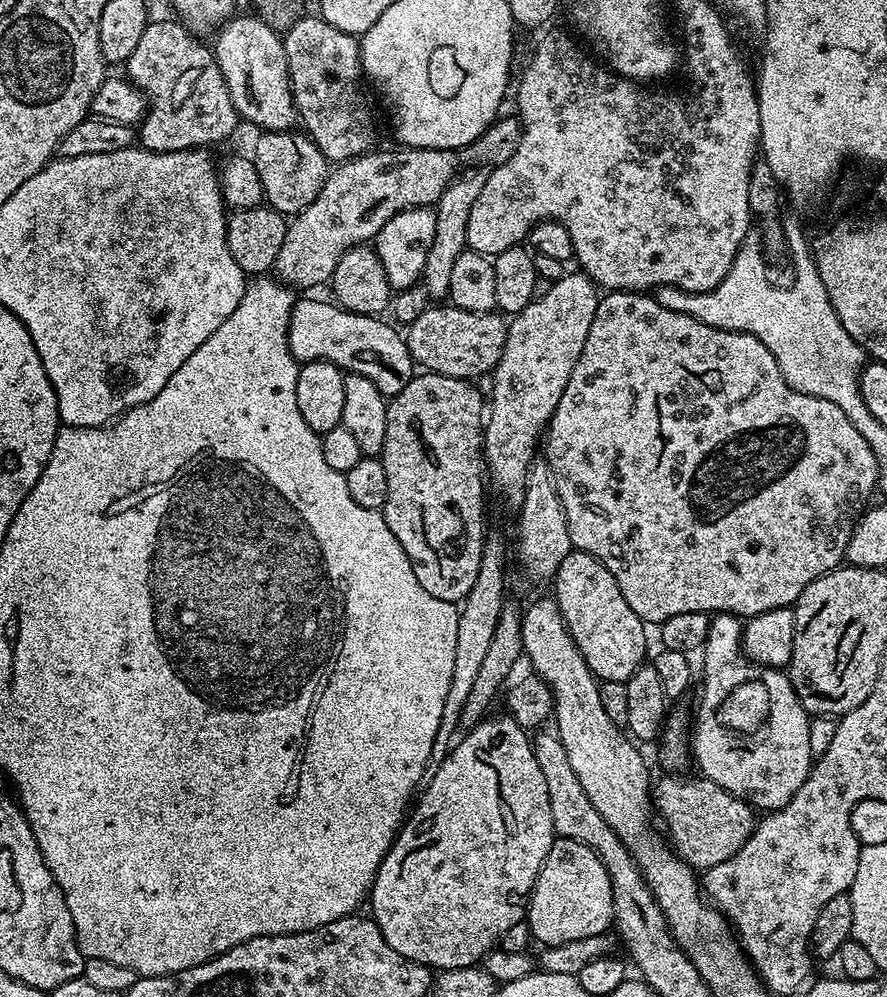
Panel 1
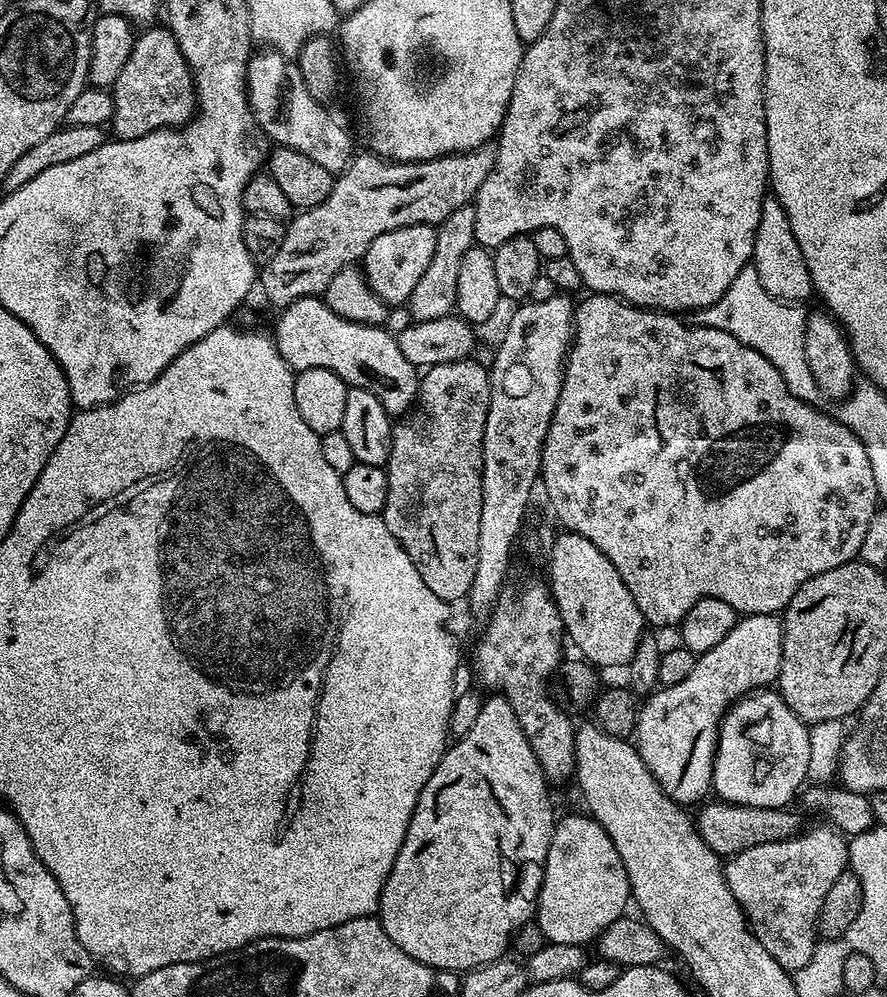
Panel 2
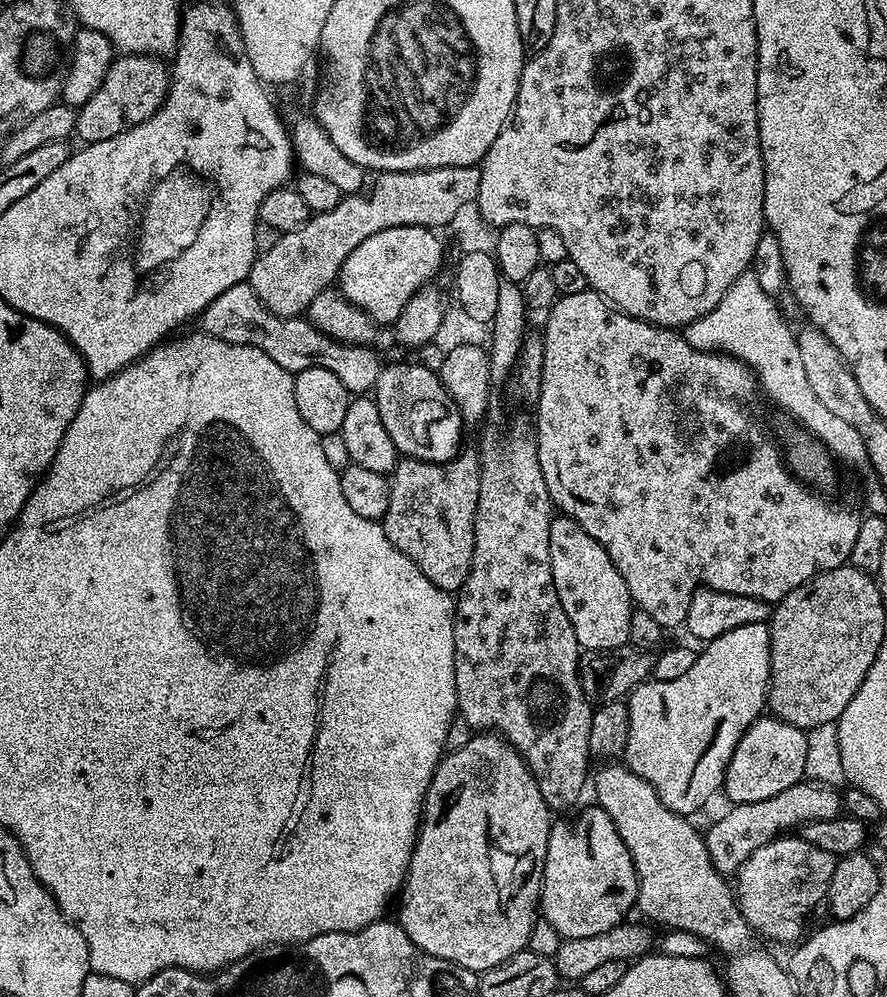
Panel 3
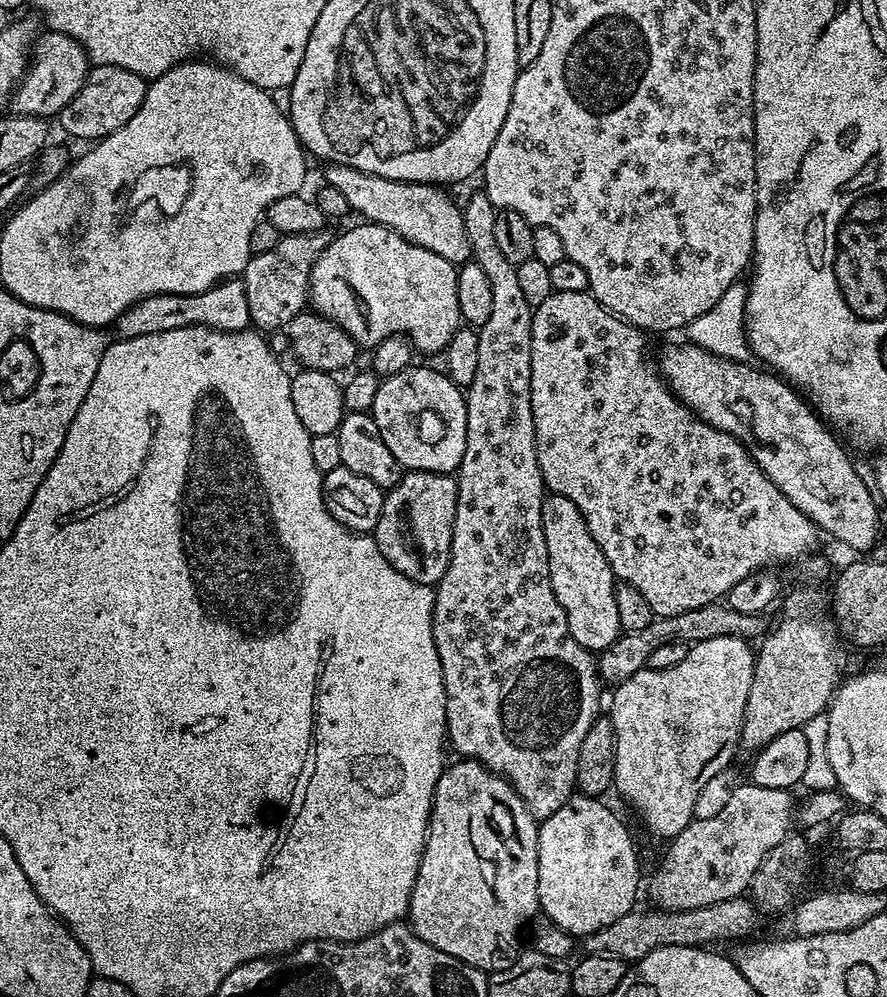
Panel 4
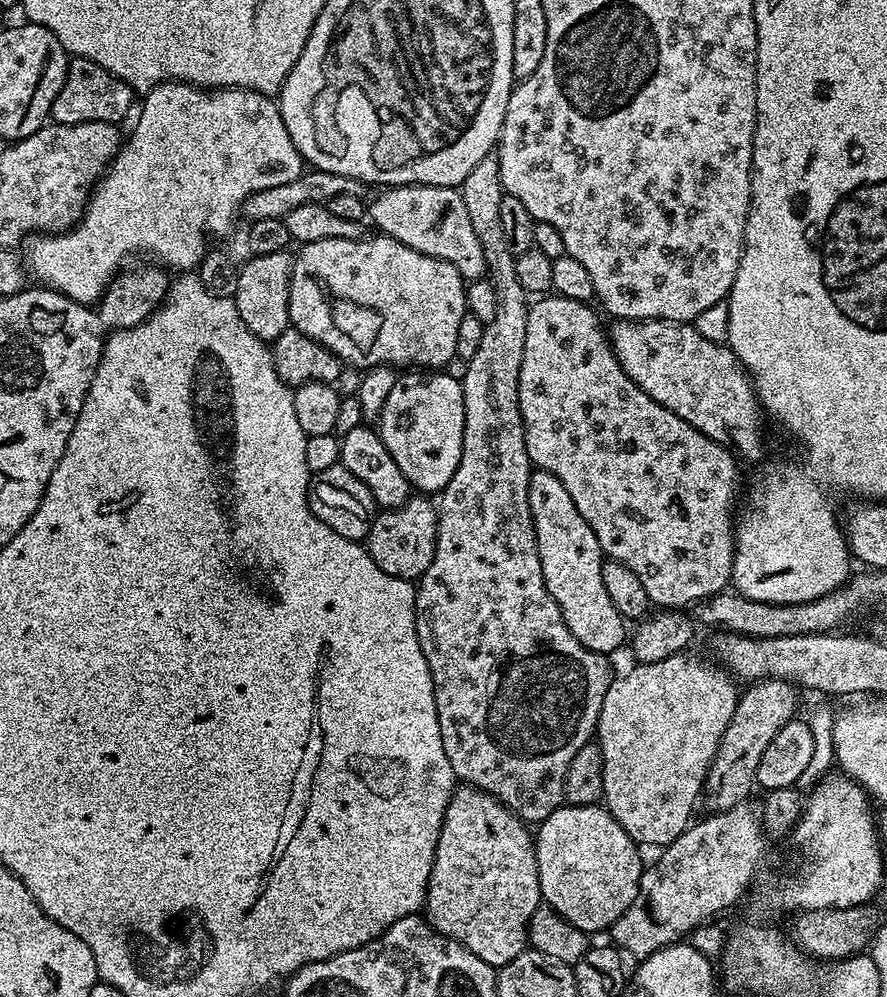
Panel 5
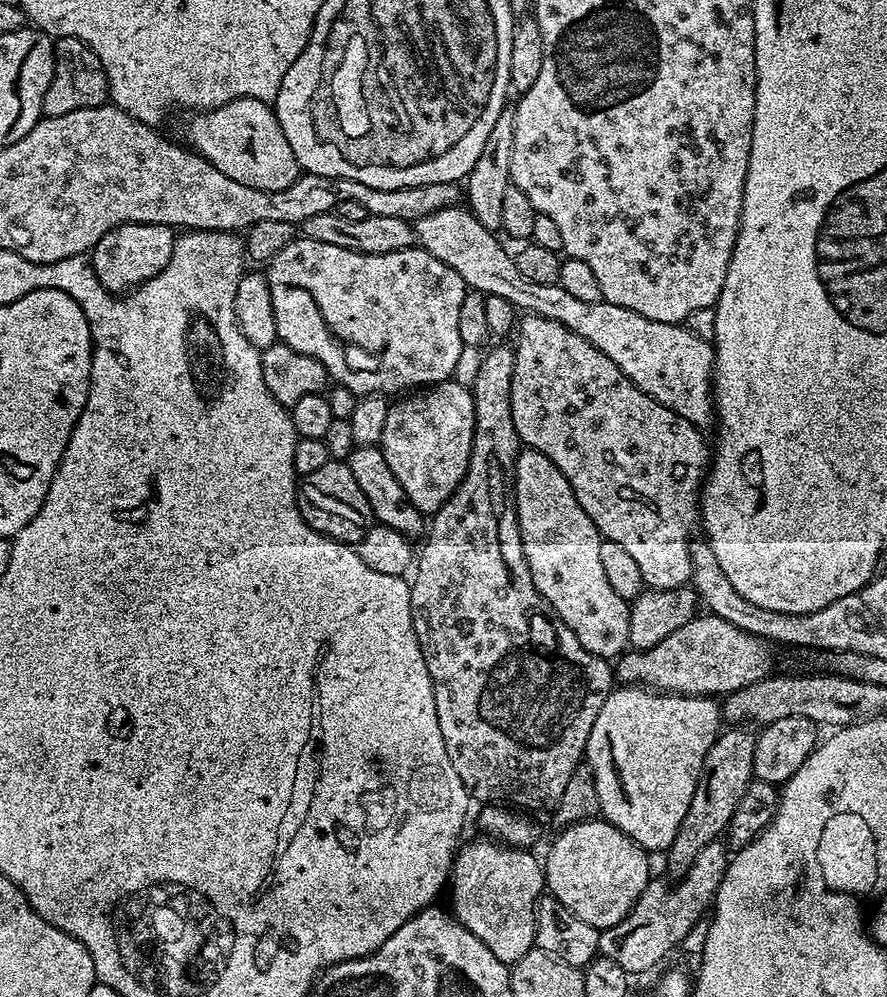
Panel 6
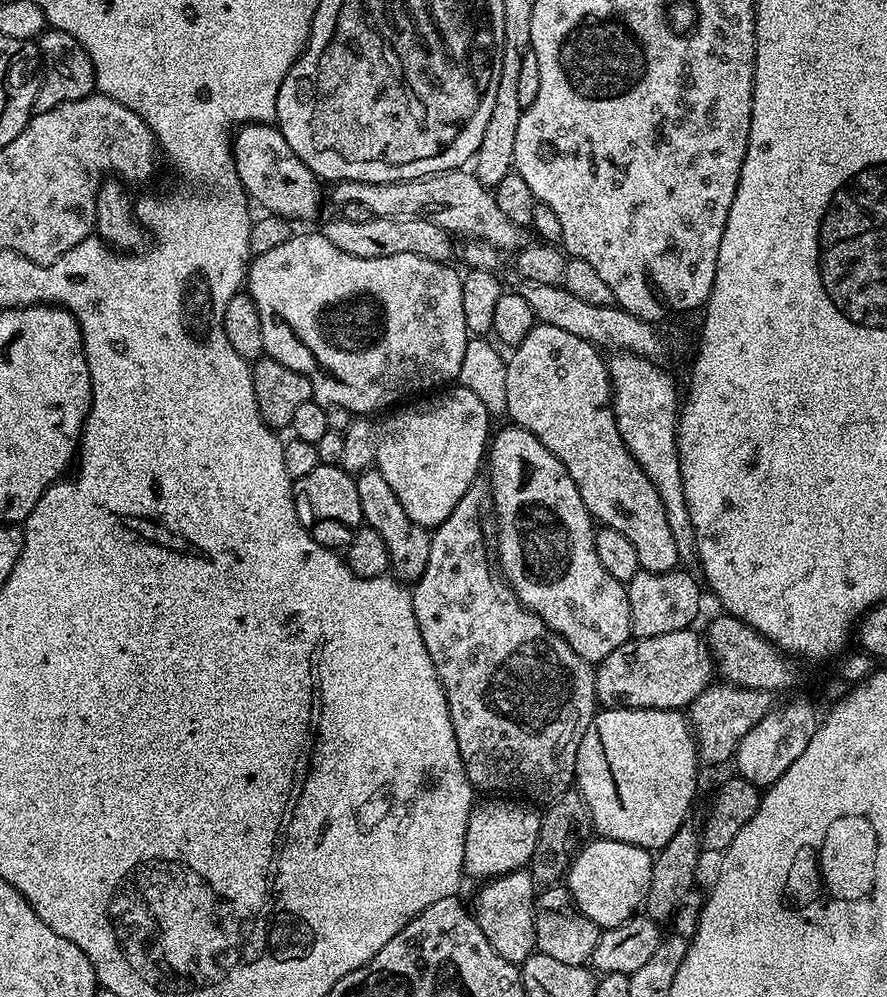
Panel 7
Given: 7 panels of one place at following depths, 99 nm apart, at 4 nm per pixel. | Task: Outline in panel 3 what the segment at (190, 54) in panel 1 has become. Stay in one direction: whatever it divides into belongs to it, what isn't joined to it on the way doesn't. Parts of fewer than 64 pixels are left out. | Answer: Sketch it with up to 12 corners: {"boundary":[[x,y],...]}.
{"boundary":[[117,55],[79,105],[93,144],[146,122],[168,96],[159,56]]}

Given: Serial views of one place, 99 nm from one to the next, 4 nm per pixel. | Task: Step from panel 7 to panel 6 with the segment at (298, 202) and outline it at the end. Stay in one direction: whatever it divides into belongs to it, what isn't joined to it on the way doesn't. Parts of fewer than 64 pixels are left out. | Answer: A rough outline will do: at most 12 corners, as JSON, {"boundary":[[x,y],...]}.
{"boundary":[[252,96],[201,111],[188,140],[222,174],[273,192],[302,169]]}

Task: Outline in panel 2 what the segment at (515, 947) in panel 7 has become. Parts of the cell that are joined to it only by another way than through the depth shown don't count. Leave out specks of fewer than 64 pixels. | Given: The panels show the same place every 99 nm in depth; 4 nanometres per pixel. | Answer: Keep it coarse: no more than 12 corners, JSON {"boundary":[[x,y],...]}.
{"boundary":[[505,696],[414,806],[380,895],[436,972],[509,951],[558,823]]}

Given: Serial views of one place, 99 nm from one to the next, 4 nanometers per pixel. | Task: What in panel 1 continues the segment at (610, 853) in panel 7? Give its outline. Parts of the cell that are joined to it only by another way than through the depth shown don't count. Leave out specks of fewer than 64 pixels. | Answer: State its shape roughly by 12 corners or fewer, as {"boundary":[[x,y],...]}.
{"boundary":[[553,839],[526,909],[549,946],[613,927],[594,850]]}

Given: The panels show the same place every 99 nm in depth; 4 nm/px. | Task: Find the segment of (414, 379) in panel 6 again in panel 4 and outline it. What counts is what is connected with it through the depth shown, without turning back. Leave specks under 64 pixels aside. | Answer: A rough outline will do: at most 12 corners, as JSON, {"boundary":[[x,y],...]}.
{"boundary":[[356,222],[314,262],[310,304],[361,349],[447,349],[457,265]]}

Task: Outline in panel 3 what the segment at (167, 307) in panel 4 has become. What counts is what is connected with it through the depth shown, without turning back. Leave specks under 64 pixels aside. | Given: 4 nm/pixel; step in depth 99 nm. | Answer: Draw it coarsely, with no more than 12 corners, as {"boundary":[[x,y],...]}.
{"boundary":[[247,282],[218,294],[199,331],[262,350],[293,374],[325,368],[364,394],[371,347],[279,316]]}

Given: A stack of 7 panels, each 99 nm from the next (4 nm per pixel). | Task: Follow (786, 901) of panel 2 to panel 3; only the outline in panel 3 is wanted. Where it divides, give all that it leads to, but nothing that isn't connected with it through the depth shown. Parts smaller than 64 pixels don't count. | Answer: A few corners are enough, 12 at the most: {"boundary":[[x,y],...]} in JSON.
{"boundary":[[792,834],[754,850],[734,895],[757,937],[795,945],[837,857]]}

